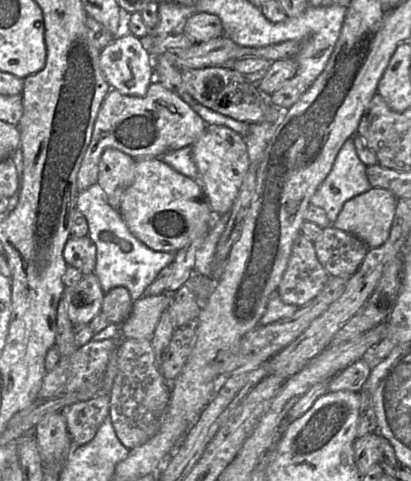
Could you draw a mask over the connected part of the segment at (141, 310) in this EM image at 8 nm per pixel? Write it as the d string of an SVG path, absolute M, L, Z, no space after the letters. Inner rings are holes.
M173 293L142 296L134 301L129 316L121 325L122 338L151 339L161 314L173 301Z

